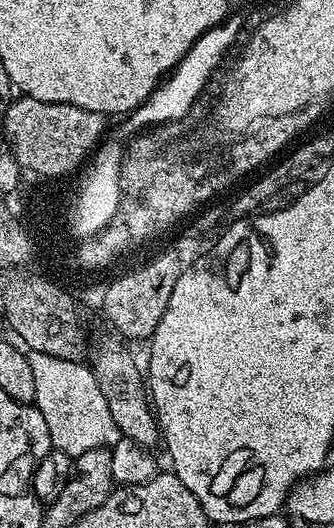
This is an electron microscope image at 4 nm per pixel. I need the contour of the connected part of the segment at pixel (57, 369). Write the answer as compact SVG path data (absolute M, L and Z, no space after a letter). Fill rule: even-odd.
M37 352L29 354L29 363L35 377L36 396L33 402L49 430L50 445L54 449L76 458L102 448L112 448L122 441L107 400L88 365Z

